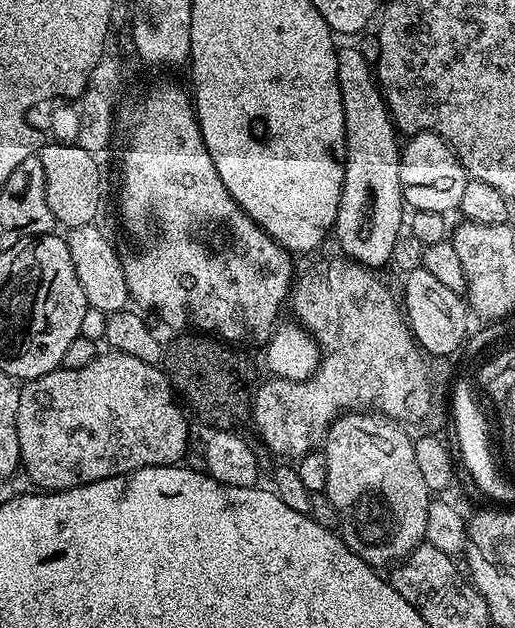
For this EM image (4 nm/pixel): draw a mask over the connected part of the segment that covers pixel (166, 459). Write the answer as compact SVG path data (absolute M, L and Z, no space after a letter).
M110 355L83 368L58 368L26 381L19 396L17 431L20 469L27 469L33 475L33 482L45 492L70 490L95 480L134 474L145 466L176 466L184 459L181 457L185 449L191 446L180 415L170 403L165 380L152 362L135 360L135 356Z

